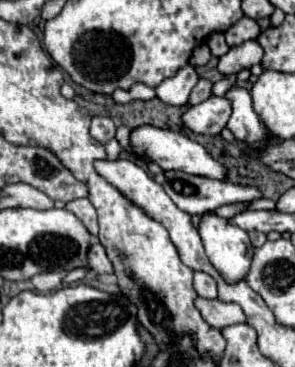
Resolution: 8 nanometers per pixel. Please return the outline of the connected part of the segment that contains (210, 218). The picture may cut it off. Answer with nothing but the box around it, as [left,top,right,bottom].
[198,212,252,282]

